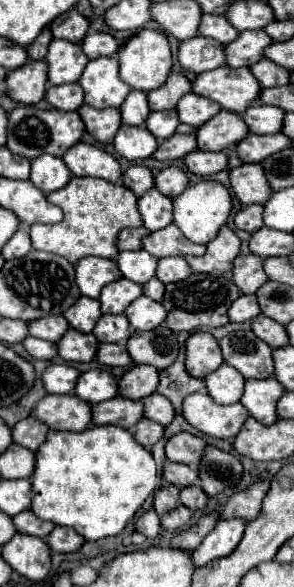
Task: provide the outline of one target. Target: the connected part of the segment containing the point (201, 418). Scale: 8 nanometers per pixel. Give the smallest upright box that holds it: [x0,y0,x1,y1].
[182,394,248,438]

